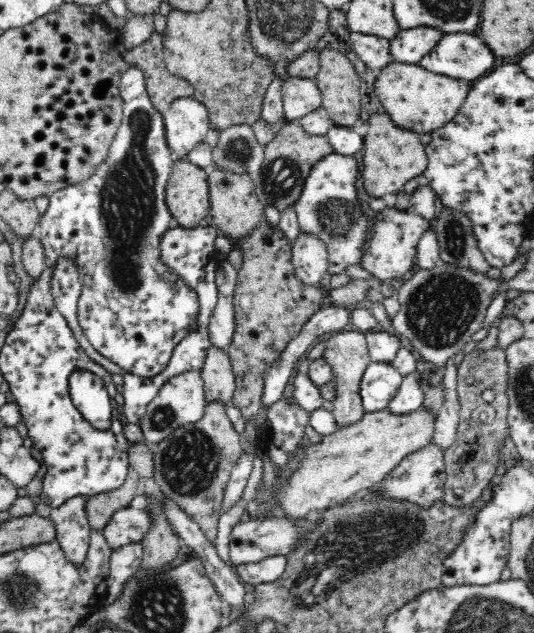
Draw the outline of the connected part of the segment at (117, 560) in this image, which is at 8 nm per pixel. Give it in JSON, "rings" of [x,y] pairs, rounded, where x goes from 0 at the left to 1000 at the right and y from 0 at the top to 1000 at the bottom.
{"rings":[[[251,856],[221,866],[204,885],[199,954],[221,948],[230,923],[258,900],[266,900],[268,861]]]}

